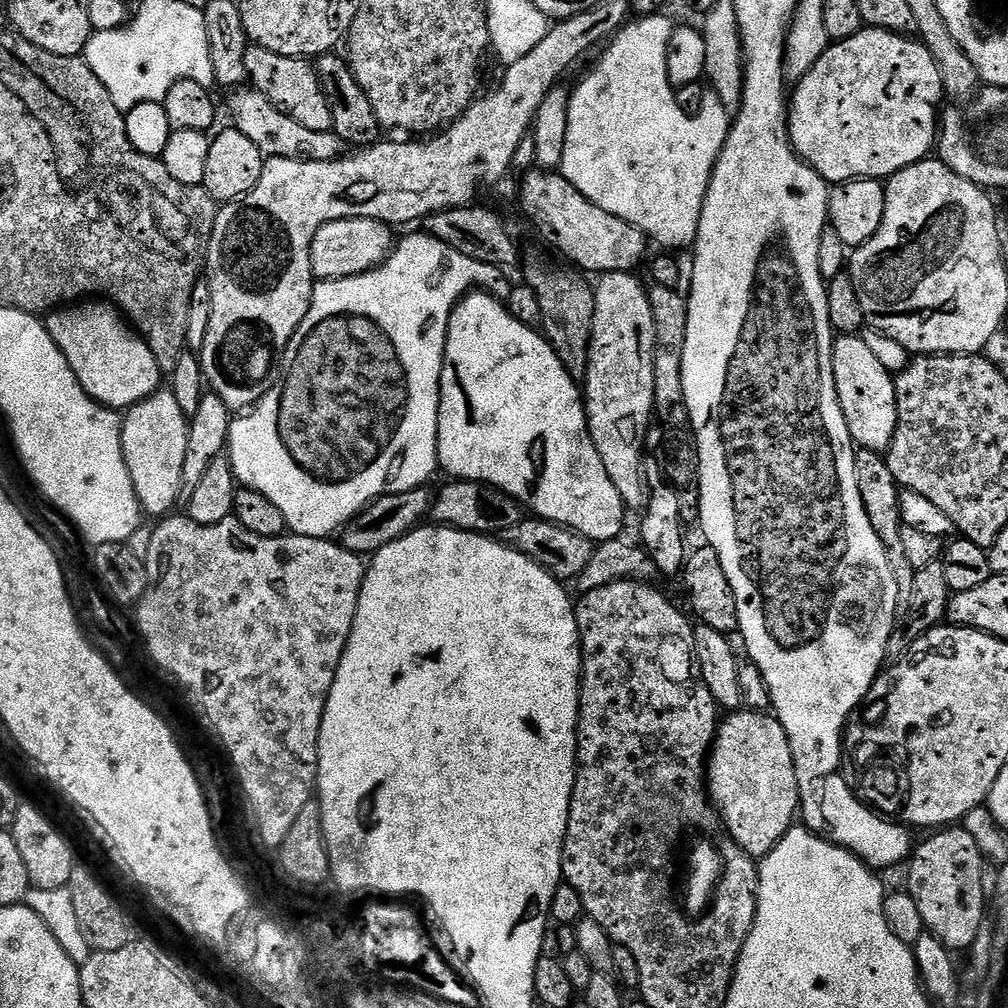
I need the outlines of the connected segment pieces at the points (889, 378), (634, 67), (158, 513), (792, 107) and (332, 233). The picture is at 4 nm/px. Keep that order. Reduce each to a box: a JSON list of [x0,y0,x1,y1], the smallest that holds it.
[[832,335,898,453],[559,15,730,250],[120,390,189,518],[788,27,945,185],[310,218,394,281]]

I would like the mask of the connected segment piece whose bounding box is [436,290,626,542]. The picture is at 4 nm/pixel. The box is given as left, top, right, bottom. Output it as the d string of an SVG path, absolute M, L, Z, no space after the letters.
M473 290L456 305L448 323L446 334L446 350L442 362L442 378L440 379L440 409L438 410L438 446L436 459L439 467L449 473L449 477L457 480L479 480L481 484L491 484L493 488L510 494L520 507L533 517L561 524L564 528L574 530L593 542L617 539L624 528L624 512L626 505L622 494L614 490L614 482L610 482L610 474L606 474L606 466L602 466L602 458L598 458L598 450L594 450L594 442L588 433L588 416L584 413L584 397L582 388L572 375L562 366L558 354L548 345L547 340L535 328L522 326L509 314L507 307L496 297L483 290Z

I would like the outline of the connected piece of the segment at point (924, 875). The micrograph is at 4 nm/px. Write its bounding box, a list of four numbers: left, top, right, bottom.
[906,826,986,950]

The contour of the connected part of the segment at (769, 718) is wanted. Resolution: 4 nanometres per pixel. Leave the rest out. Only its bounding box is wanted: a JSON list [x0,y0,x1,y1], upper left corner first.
[706,710,800,858]

